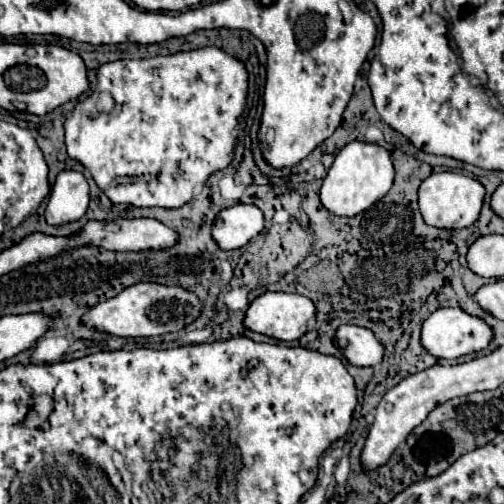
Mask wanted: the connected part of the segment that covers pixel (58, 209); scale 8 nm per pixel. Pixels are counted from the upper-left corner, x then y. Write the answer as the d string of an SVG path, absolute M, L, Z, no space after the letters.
M61 171L51 189L45 219L49 225L79 221L89 205L89 185L79 171Z

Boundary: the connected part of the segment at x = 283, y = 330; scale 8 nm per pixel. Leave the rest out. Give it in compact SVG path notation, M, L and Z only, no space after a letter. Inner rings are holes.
M265 291L263 295L259 295L257 299L251 301L245 317L243 317L243 327L263 333L267 337L279 339L279 341L295 341L299 339L305 329L307 329L307 321L315 317L315 305L311 299L297 295L297 293L271 293Z

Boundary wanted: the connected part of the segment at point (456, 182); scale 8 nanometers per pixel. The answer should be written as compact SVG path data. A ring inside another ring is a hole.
M435 173L429 175L421 187L419 187L419 211L427 225L439 227L439 229L463 229L469 227L481 211L485 197L485 187L467 175L459 173Z

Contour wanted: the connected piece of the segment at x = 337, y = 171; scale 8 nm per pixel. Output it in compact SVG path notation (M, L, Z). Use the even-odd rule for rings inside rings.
M351 141L345 145L331 169L327 171L321 187L321 203L327 211L343 217L353 217L365 209L369 209L375 201L379 201L393 185L393 163L387 149L375 143Z

